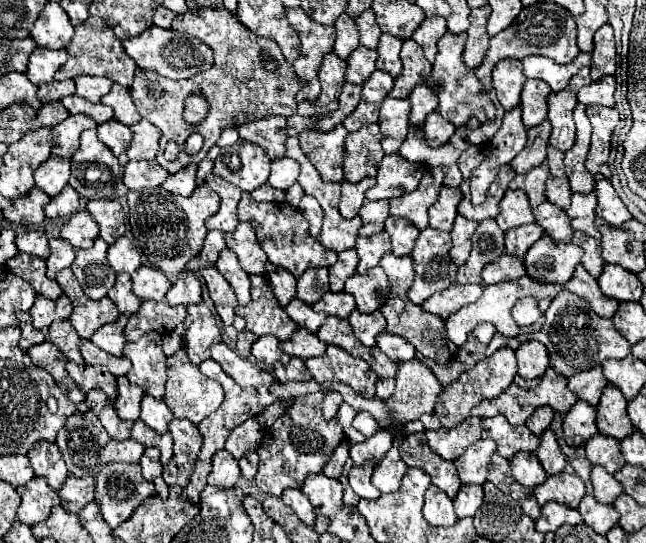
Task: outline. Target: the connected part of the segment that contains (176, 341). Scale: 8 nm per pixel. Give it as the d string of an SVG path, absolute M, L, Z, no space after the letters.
M169 333L162 337L162 347L164 355L172 355L182 347L182 337L178 333Z

